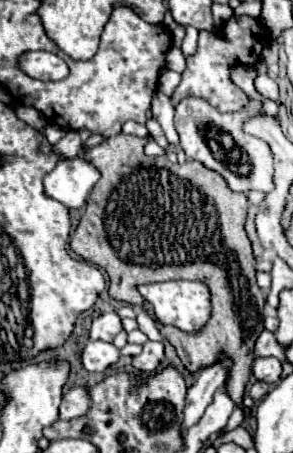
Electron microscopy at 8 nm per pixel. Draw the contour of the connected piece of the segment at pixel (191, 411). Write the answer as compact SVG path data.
M222 359L222 361L206 367L206 369L200 369L200 373L196 375L196 381L192 383L192 387L188 389L188 395L186 395L186 407L184 407L184 419L182 419L182 435L194 423L200 421L206 407L212 403L212 397L214 397L216 389L224 385L230 365L232 365L230 359Z

